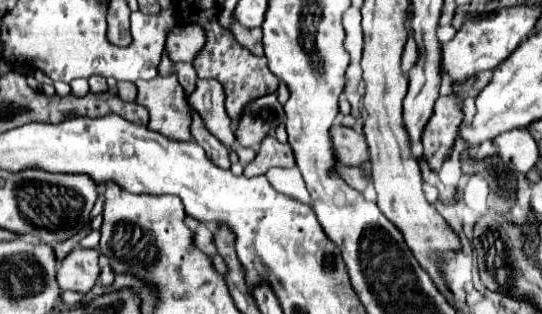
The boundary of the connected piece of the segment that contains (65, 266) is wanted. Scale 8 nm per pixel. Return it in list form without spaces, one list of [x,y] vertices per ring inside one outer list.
[[[74,248],[64,260],[58,270],[58,286],[62,290],[72,292],[88,292],[100,276],[98,266],[98,252],[86,248]]]

